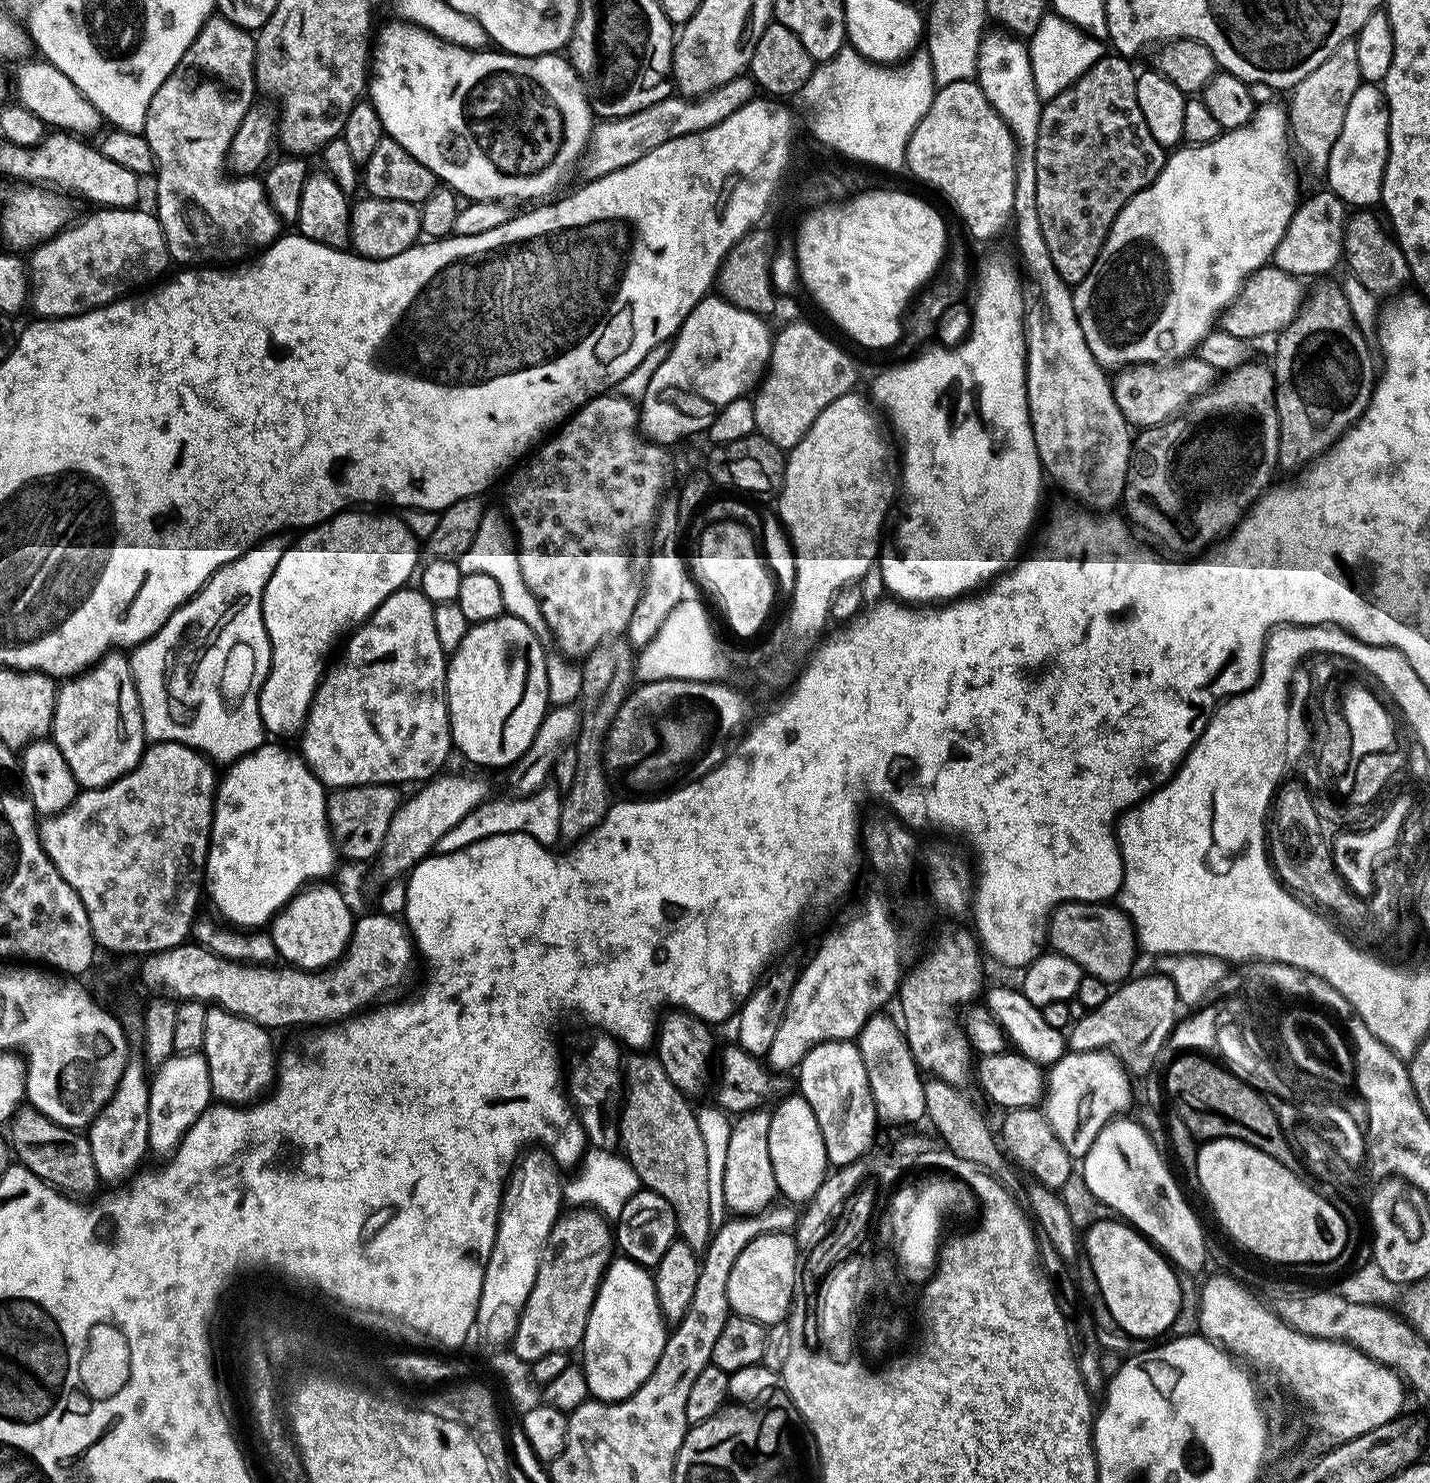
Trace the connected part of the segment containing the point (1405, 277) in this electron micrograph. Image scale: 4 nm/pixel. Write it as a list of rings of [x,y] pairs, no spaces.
[[[1353,211],[1349,215],[1344,226],[1342,260],[1345,265],[1348,263],[1347,271],[1358,277],[1362,286],[1366,286],[1366,290],[1373,292],[1377,298],[1384,298],[1399,293],[1403,289],[1400,287],[1406,282],[1409,283],[1410,273],[1403,250],[1396,243],[1393,233],[1386,227],[1385,221],[1381,217],[1380,220],[1372,212]]]

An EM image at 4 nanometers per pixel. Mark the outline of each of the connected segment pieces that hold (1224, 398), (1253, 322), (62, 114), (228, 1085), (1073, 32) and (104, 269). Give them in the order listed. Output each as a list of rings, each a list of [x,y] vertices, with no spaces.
[[[1255,362],[1243,364],[1240,368],[1235,368],[1233,372],[1221,375],[1208,391],[1192,401],[1187,411],[1179,418],[1169,418],[1155,428],[1141,428],[1135,433],[1132,441],[1132,457],[1128,459],[1128,477],[1124,483],[1122,508],[1128,511],[1127,519],[1133,525],[1136,523],[1138,527],[1145,528],[1154,539],[1161,540],[1172,551],[1169,553],[1180,558],[1195,557],[1205,551],[1203,548],[1211,540],[1219,541],[1221,538],[1227,537],[1232,529],[1244,519],[1246,511],[1264,495],[1266,489],[1273,483],[1272,475],[1278,472],[1279,449],[1280,419],[1276,409],[1276,378],[1273,369],[1269,365],[1267,368],[1266,365],[1255,364]]]
[[[1274,266],[1259,268],[1250,274],[1232,303],[1224,309],[1219,317],[1219,327],[1226,334],[1234,334],[1249,342],[1255,341],[1255,336],[1279,334],[1290,326],[1290,322],[1302,307],[1300,296],[1301,281],[1297,277],[1286,274],[1286,270],[1278,270]]]
[[[24,62],[20,68],[14,72],[14,92],[18,97],[19,103],[24,105],[26,110],[34,113],[49,129],[67,132],[73,136],[81,138],[91,137],[91,132],[96,132],[102,125],[100,111],[95,108],[85,96],[58,70],[53,64],[39,62]]]
[[[219,1006],[208,1008],[206,1038],[204,1039],[202,1055],[208,1063],[212,1095],[217,1101],[220,1100],[228,1106],[248,1106],[259,1101],[273,1087],[274,1052],[272,1056],[272,1036],[273,1033],[258,1022],[250,1022],[246,1017],[228,1012]]]
[[[1045,14],[1042,22],[1032,33],[1028,44],[1030,62],[1034,70],[1034,86],[1038,90],[1041,101],[1053,100],[1062,90],[1066,90],[1090,66],[1094,66],[1106,54],[1105,41],[1081,30],[1077,24],[1072,24],[1055,14]]]
[[[101,207],[93,216],[86,217],[81,224],[73,223],[57,232],[51,240],[44,241],[31,253],[33,256],[32,264],[30,260],[30,308],[37,312],[37,317],[80,316],[91,308],[110,304],[113,300],[129,295],[133,290],[143,289],[161,279],[159,276],[167,270],[168,264],[170,265],[170,257],[160,219],[151,211],[136,211],[135,207]]]

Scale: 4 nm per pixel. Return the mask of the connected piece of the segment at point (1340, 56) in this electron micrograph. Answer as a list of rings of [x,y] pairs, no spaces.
[[[1355,39],[1342,42],[1322,66],[1310,70],[1302,82],[1298,82],[1291,93],[1292,105],[1287,105],[1288,127],[1291,139],[1304,151],[1304,156],[1320,170],[1327,169],[1330,152],[1342,134],[1342,122],[1346,122],[1346,106],[1354,98],[1354,90],[1362,83],[1358,70],[1358,50]]]

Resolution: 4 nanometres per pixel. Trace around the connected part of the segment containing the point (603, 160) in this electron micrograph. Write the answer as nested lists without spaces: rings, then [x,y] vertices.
[[[669,98],[634,115],[599,121],[589,133],[578,160],[580,172],[584,176],[582,178],[596,180],[598,177],[604,177],[622,166],[636,162],[638,158],[666,141],[686,133],[699,132],[724,119],[726,108],[720,104],[704,103],[708,102],[694,102],[691,103],[694,105],[689,107],[689,103],[683,99]]]

